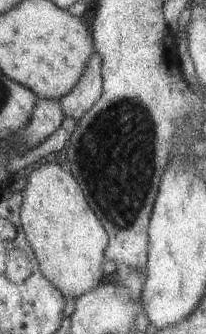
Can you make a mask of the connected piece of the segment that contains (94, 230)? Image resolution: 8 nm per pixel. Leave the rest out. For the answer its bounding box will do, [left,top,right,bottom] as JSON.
[19,162,107,298]

